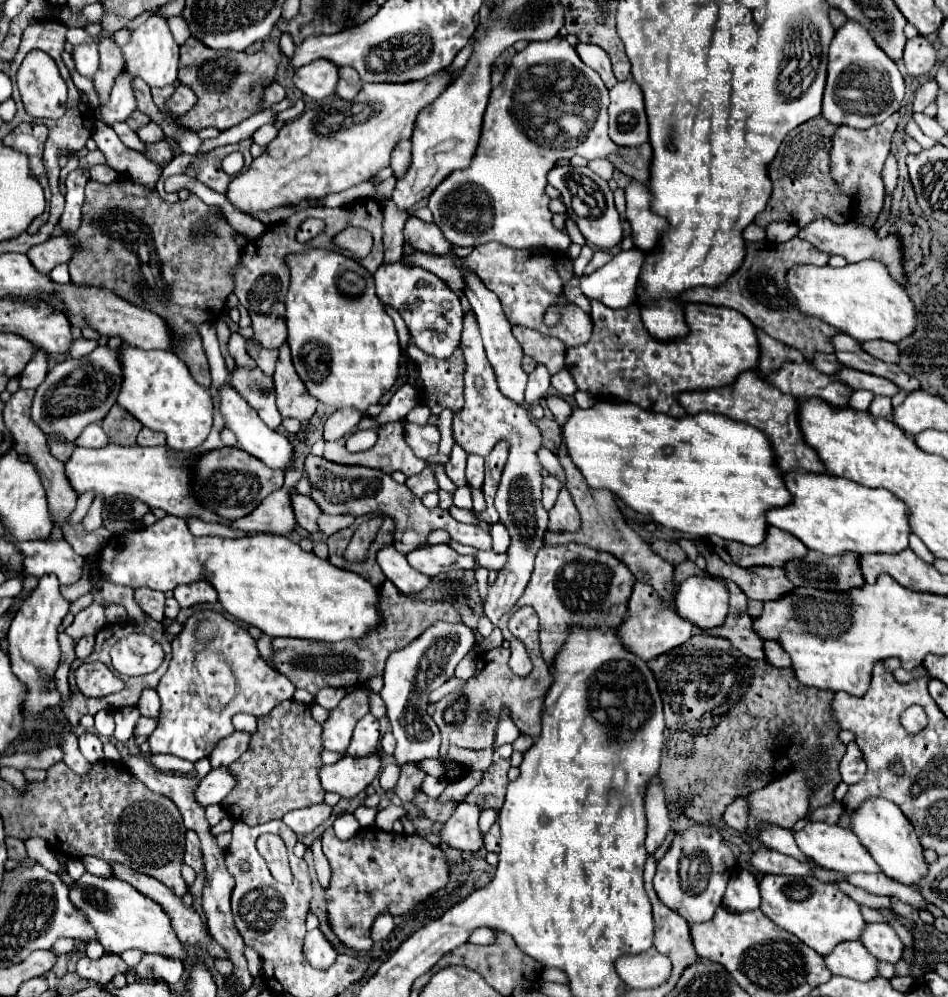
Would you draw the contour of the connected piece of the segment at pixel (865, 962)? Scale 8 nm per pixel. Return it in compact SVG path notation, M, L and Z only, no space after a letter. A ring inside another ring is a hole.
M845 941L825 957L833 975L843 975L855 981L871 981L879 975L877 959L863 947L861 941Z

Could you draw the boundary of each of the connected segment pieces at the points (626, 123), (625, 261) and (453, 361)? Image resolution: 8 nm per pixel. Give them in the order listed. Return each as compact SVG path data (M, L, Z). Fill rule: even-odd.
M629 79L617 83L611 91L609 137L621 147L637 147L649 139L649 125L643 107L641 87Z
M639 249L617 251L605 267L581 277L581 291L609 309L623 309L631 305L643 259L645 253Z
M413 339L405 347L405 353L417 363L421 377L421 403L429 407L433 415L439 415L443 409L453 409L453 413L463 407L463 351L455 349L449 359L435 359L421 351Z

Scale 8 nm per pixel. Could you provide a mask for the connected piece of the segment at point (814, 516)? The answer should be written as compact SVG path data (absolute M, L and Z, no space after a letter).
M785 473L785 485L795 497L787 507L767 513L767 521L793 533L809 549L825 555L901 553L909 547L909 507L887 489L869 489L829 473Z

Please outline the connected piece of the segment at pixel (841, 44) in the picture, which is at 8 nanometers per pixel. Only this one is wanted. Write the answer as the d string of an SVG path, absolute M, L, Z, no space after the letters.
M847 21L833 37L829 47L829 63L827 63L827 85L825 85L825 97L823 97L823 117L829 119L835 125L847 125L855 129L869 129L873 125L883 123L889 115L899 111L905 97L905 83L903 77L893 61L877 45L873 45L873 37L861 29L855 21Z

